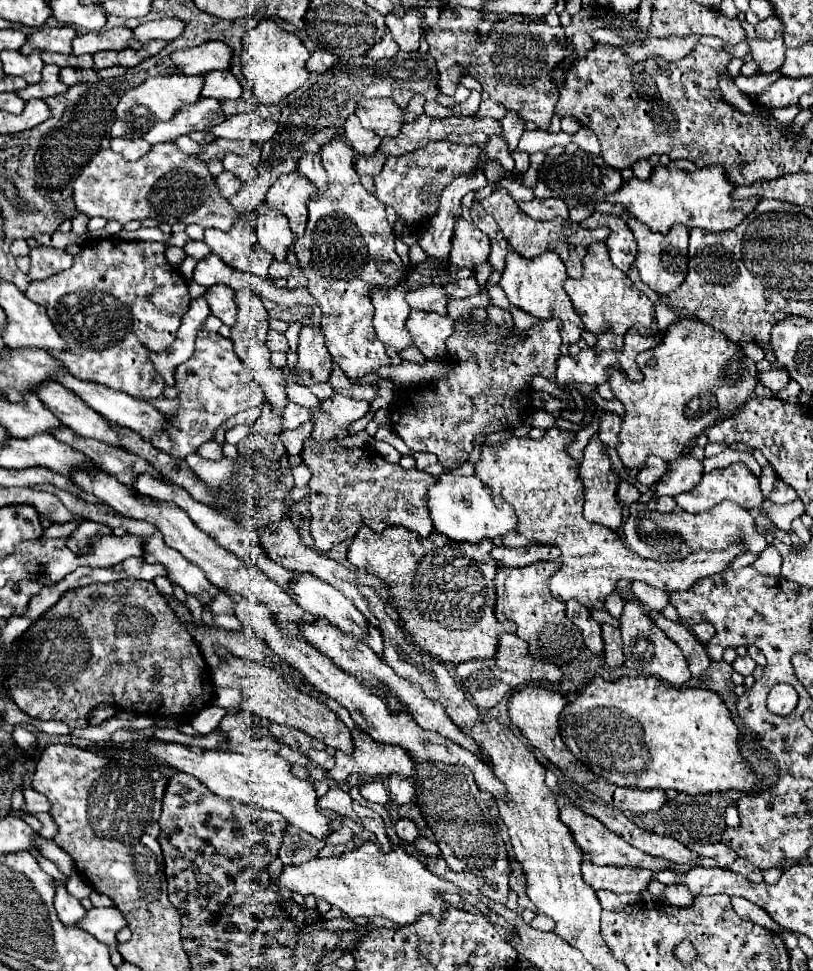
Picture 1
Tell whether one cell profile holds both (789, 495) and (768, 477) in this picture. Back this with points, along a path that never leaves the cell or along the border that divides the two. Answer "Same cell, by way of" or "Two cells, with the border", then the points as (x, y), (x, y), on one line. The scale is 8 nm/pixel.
Two cells, with the border (768, 499), (768, 497), (771, 495), (771, 492), (773, 491), (775, 482), (777, 481), (778, 477)

